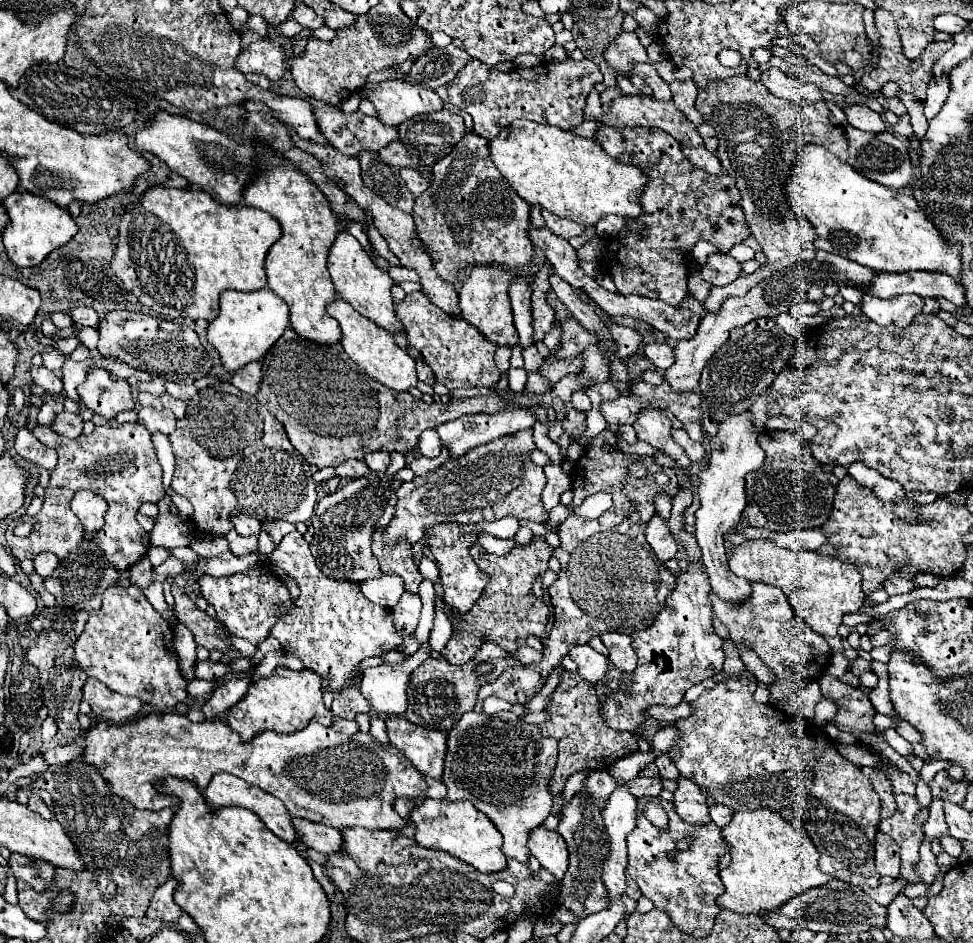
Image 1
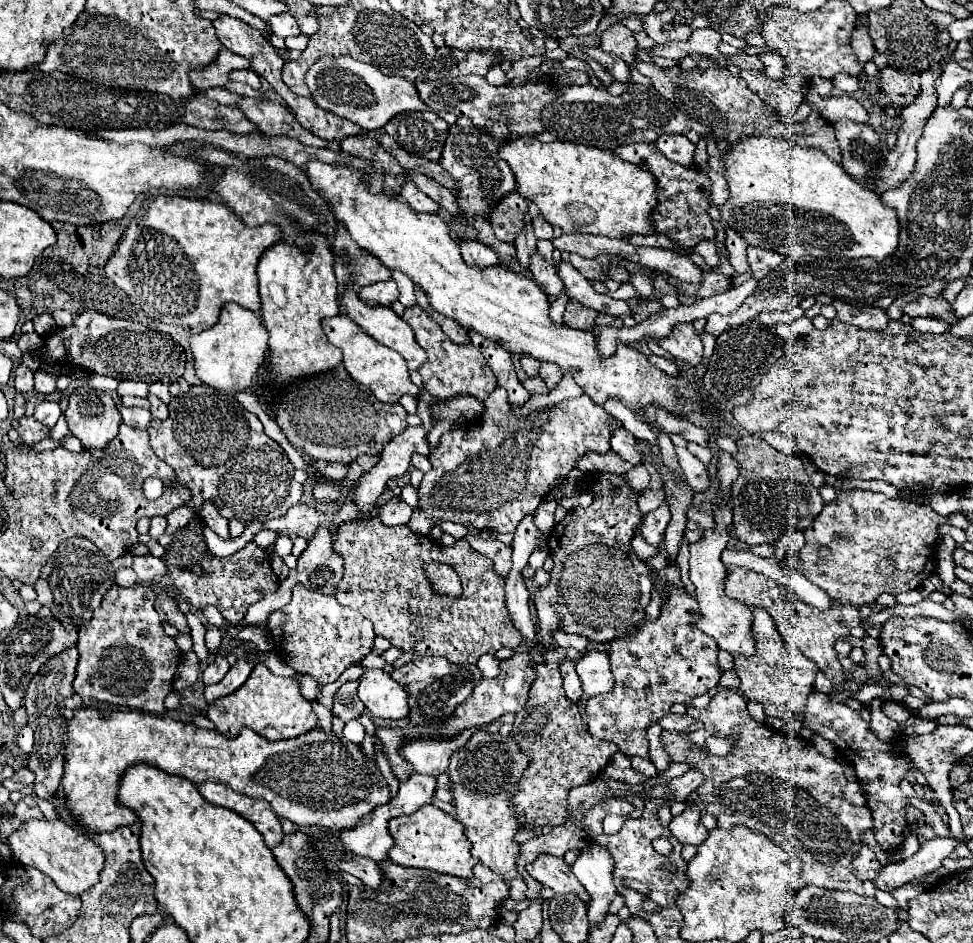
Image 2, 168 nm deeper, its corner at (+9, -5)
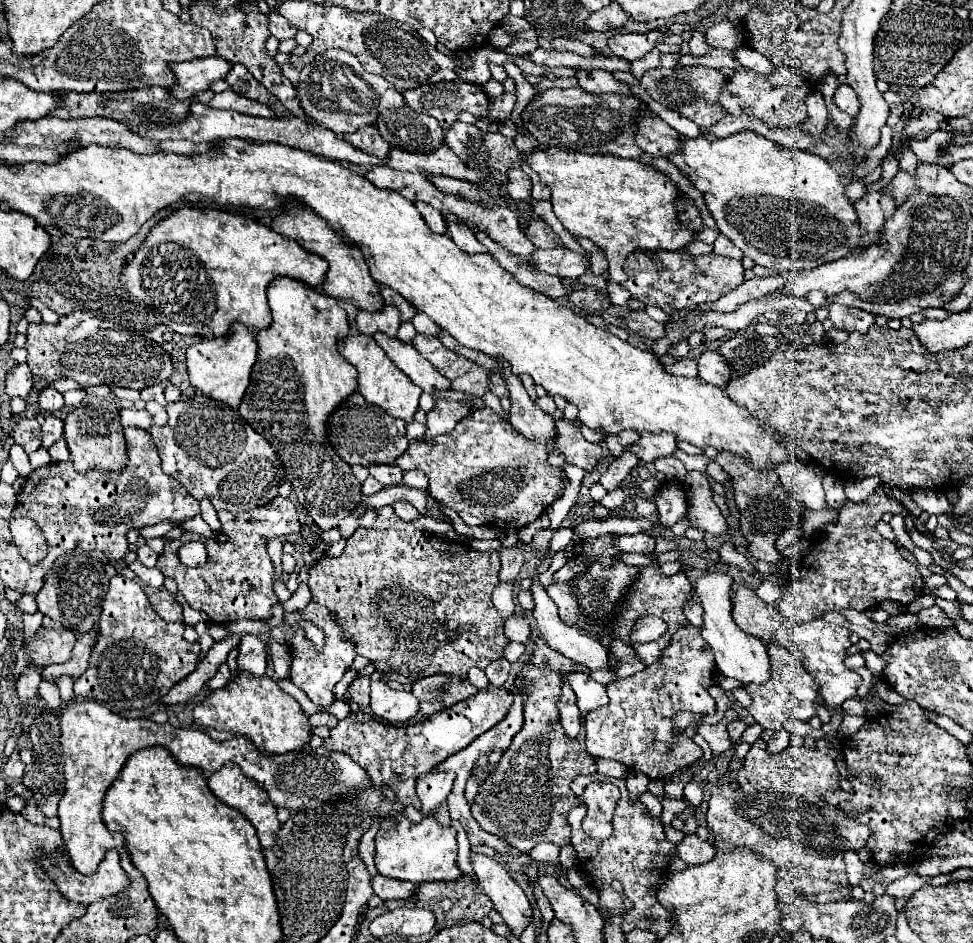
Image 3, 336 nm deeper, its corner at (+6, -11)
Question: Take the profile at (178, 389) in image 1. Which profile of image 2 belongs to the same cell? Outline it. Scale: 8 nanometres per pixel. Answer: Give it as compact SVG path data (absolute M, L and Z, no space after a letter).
M156 382L156 384L150 384L150 394L162 398L166 404L172 402L172 396L168 392L168 384L162 384L162 382Z

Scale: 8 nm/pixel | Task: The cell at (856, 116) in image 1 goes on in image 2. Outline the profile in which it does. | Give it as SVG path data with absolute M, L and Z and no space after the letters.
M834 94L830 98L824 98L824 102L818 106L818 110L828 122L846 118L852 122L868 124L868 112L864 110L864 106L846 94Z

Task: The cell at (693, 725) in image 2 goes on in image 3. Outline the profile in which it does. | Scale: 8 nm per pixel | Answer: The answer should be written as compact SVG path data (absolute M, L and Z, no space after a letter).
M719 722L719 724L715 724L715 726L699 726L697 734L703 736L703 738L711 744L711 750L715 752L715 756L725 754L725 752L733 746L733 742L731 742L731 738L729 738L729 734L727 734L725 722Z

